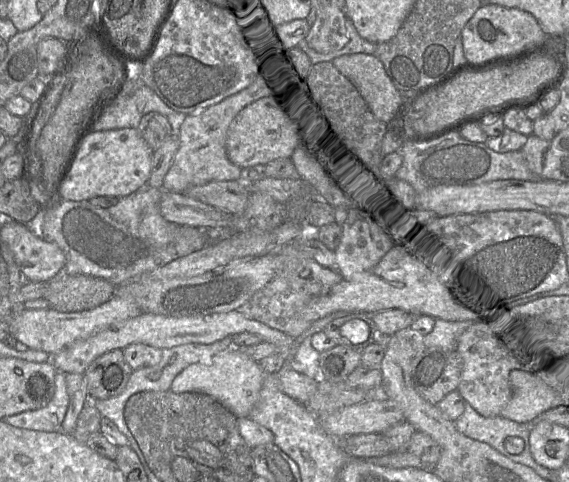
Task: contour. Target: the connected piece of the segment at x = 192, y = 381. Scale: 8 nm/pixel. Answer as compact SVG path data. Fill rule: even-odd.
M232 346L208 362L198 362L186 367L174 378L170 389L174 393L198 392L209 395L237 418L249 417L258 400L264 378L265 372L259 363L242 349Z

